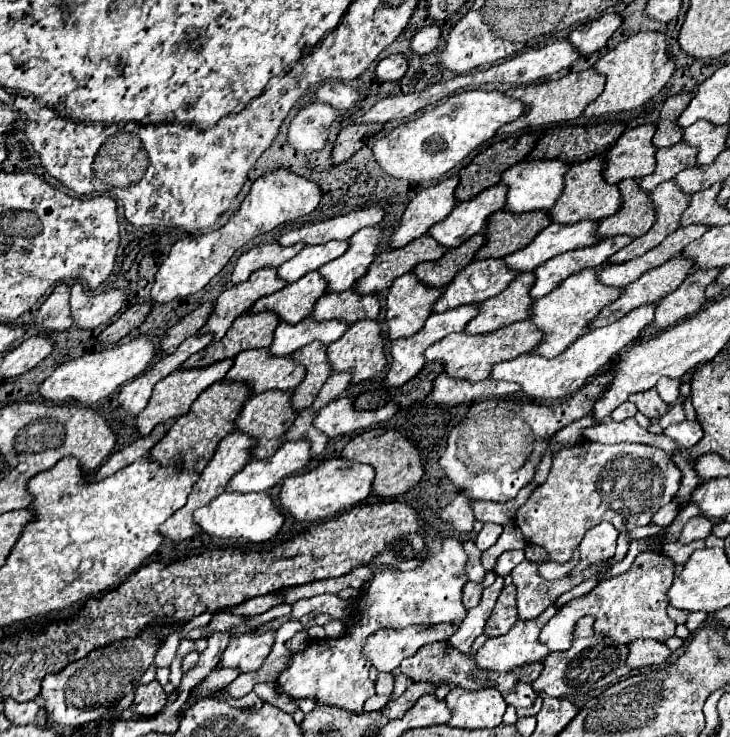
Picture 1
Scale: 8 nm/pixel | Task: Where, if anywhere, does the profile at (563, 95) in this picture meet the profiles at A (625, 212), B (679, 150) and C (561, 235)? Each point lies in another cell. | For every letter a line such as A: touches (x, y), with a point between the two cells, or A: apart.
A: apart
B: apart
C: apart

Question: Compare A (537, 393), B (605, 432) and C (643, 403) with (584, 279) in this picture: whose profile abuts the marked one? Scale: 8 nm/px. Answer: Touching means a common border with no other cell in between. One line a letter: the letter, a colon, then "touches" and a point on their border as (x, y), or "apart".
A: touches (559, 352)
B: apart
C: apart

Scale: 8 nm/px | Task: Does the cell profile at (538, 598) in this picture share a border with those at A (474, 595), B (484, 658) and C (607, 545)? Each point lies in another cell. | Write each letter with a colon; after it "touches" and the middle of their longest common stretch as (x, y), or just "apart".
A: apart
B: touches (538, 615)
C: touches (589, 564)

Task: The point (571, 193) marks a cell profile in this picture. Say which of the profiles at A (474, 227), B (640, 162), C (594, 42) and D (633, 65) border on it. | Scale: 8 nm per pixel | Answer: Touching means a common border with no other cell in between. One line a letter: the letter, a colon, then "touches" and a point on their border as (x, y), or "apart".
A: apart
B: touches (602, 175)
C: apart
D: apart

